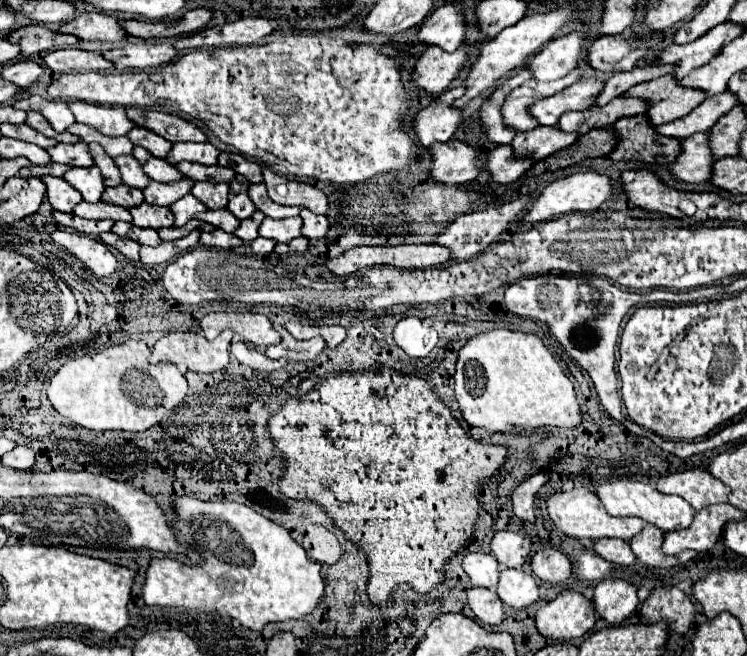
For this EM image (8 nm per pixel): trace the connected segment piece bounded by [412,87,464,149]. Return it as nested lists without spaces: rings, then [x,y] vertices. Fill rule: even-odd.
[[[464,87],[450,89],[446,95],[440,95],[432,107],[426,107],[414,117],[414,133],[422,147],[430,147],[434,141],[446,143],[462,121],[460,109],[454,109],[450,103],[464,93]],[[450,101],[450,103],[448,103]]]

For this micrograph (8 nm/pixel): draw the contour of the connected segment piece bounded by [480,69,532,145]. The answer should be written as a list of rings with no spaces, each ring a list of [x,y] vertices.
[[[520,69],[516,75],[512,75],[506,83],[502,83],[484,103],[482,103],[482,109],[480,109],[480,125],[486,133],[486,139],[494,145],[510,145],[512,143],[512,131],[504,127],[502,123],[502,117],[500,117],[500,107],[506,99],[506,95],[522,85],[526,79],[530,79],[530,71],[528,69]]]

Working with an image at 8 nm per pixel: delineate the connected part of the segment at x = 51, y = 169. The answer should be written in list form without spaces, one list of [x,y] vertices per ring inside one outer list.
[[[48,163],[48,165],[42,165],[42,169],[40,167],[30,167],[32,169],[32,173],[30,175],[34,175],[34,173],[40,173],[40,175],[52,175],[52,177],[62,177],[70,167],[68,165],[60,165],[60,163]]]

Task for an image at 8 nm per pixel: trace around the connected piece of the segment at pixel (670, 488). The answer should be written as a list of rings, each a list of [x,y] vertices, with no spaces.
[[[700,467],[662,477],[658,479],[656,487],[660,493],[686,499],[696,511],[712,503],[726,503],[730,493],[730,489],[722,481],[716,481],[706,469]]]

